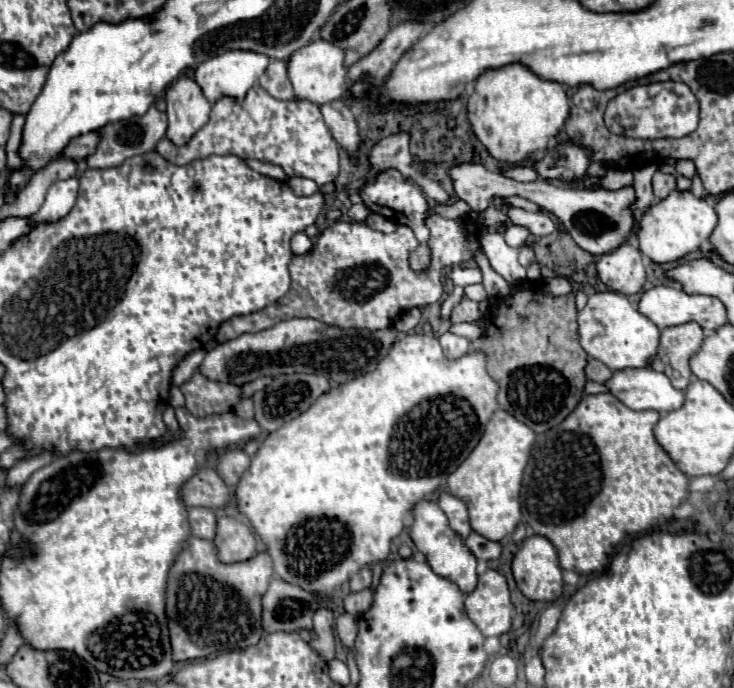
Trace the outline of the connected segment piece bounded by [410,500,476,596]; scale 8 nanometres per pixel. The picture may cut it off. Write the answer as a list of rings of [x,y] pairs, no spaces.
[[[420,500],[412,506],[412,516],[414,516],[414,522],[412,522],[412,528],[410,528],[410,538],[412,538],[414,546],[422,554],[426,554],[428,566],[438,576],[444,576],[446,580],[452,580],[460,588],[460,592],[464,596],[468,596],[468,592],[472,592],[472,588],[476,588],[476,558],[464,546],[462,538],[448,528],[446,514],[438,508],[436,502]]]

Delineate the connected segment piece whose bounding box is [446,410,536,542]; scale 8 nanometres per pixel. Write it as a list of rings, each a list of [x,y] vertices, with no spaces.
[[[496,410],[484,430],[484,436],[476,444],[476,448],[468,454],[468,458],[448,476],[446,486],[452,496],[464,500],[468,504],[470,524],[474,532],[480,536],[488,536],[488,540],[502,542],[506,536],[512,536],[520,522],[520,486],[524,466],[528,462],[532,444],[536,434],[514,416],[504,410]]]

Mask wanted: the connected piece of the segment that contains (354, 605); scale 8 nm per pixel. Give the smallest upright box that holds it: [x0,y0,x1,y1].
[344,590,372,616]

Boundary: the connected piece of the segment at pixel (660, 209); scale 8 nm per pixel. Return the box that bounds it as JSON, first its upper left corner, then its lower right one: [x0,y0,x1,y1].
[638,190,718,264]

